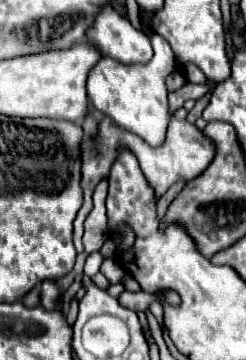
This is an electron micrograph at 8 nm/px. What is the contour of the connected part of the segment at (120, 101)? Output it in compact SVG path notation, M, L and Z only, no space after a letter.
M151 33L149 37L154 54L148 64L124 66L122 62L104 56L88 74L88 98L96 110L112 118L122 130L138 134L150 146L162 146L170 122L165 80L174 72L174 52L160 35Z

